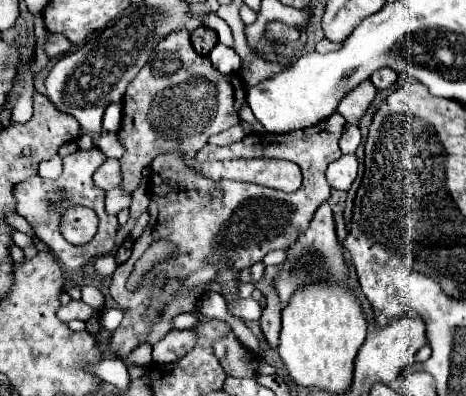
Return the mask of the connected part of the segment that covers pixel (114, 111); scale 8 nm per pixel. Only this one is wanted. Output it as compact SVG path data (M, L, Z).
M113 103L105 109L105 115L103 115L103 129L105 131L111 131L111 133L117 133L119 131L119 125L121 125L121 105Z

